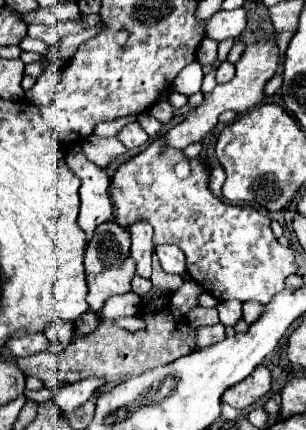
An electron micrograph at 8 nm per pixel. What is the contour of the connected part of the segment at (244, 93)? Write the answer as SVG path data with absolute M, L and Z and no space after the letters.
M271 36L269 40L265 42L259 42L259 44L253 44L253 46L247 46L241 54L241 58L235 62L235 76L233 80L225 82L225 84L217 84L211 92L205 94L205 100L195 108L191 110L183 120L181 124L173 126L167 134L165 134L165 140L169 146L177 148L177 150L183 150L185 146L189 146L191 142L203 142L205 134L217 124L217 116L225 110L233 110L237 114L245 114L247 110L251 110L253 106L261 104L263 100L263 86L265 82L275 74L277 70L277 62L279 62L279 56L277 56L277 44L275 44L275 36Z

